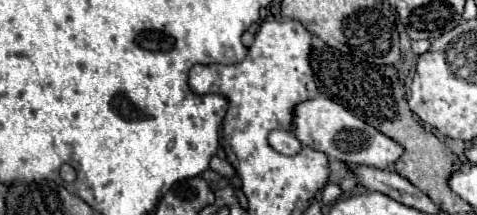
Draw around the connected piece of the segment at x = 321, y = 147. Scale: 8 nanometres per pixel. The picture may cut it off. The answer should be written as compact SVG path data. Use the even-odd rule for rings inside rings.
M321 95L301 101L299 105L293 107L293 135L299 139L301 145L321 151L329 159L337 159L347 165L369 165L377 169L385 167L391 169L395 159L399 159L399 155L403 153L403 147L399 147L393 139L361 121L343 105Z

